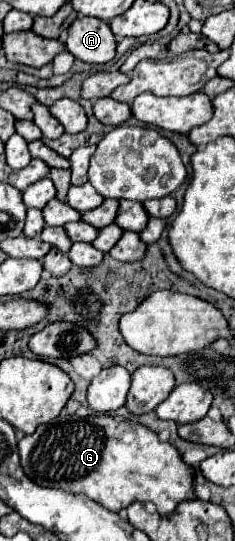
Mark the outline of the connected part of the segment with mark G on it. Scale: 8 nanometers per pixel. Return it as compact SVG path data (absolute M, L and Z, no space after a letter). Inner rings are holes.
M60 415L58 419L40 425L32 435L20 439L18 449L20 449L22 469L34 483L42 487L86 493L90 499L94 499L108 511L126 509L134 501L142 501L142 503L152 501L160 515L168 515L178 507L178 503L194 499L192 493L194 469L182 463L180 453L174 445L160 441L152 429L138 423L116 421L114 417L106 417L106 415L90 415L90 417Z

